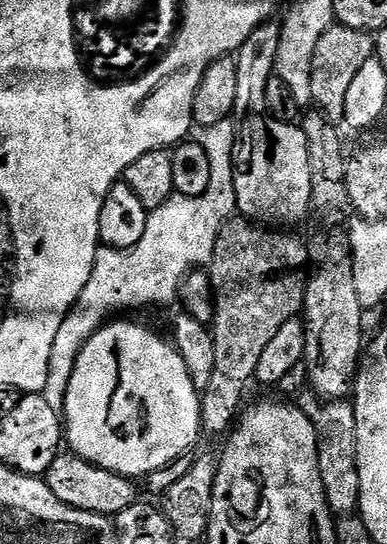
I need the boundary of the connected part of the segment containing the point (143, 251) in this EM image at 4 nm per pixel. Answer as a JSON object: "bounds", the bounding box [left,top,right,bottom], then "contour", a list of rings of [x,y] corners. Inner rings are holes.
{"bounds":[41,120,236,412],"contour":[[[235,120],[217,121],[217,125],[209,125],[198,133],[197,141],[208,154],[212,170],[208,191],[197,197],[172,195],[165,205],[148,214],[145,233],[137,245],[129,249],[100,246],[93,273],[89,273],[89,281],[85,281],[85,289],[81,289],[65,321],[61,321],[53,350],[49,352],[49,381],[43,383],[41,394],[54,411],[62,412],[77,357],[81,357],[81,349],[85,349],[87,342],[114,320],[118,311],[127,311],[130,307],[163,307],[174,299],[176,302],[192,270],[210,264],[221,229],[236,214],[231,156],[235,144]]]}

